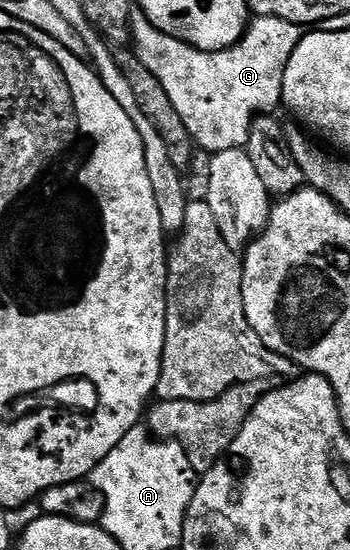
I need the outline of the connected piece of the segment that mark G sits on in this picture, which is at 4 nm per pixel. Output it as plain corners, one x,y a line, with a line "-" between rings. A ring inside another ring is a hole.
266,16
244,35
242,41
225,50
201,50
192,46
182,37
163,38
159,42
157,58
167,71
177,78
186,90
186,97
195,101
195,114
203,121
203,130
199,134
198,145
212,155
219,156
229,150
246,147
251,138
251,129
255,126
255,117
271,110
283,98
283,81
287,78
287,65
292,65
303,41
304,31
298,25
284,18

